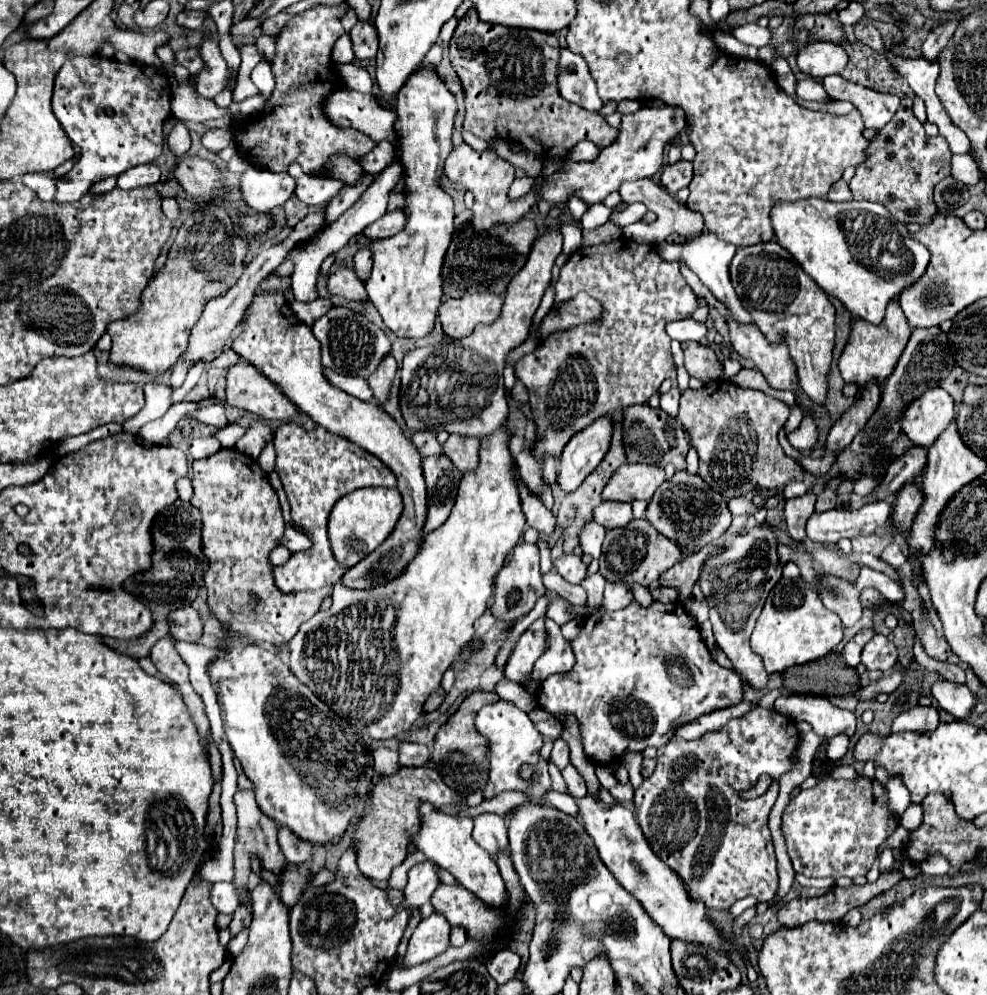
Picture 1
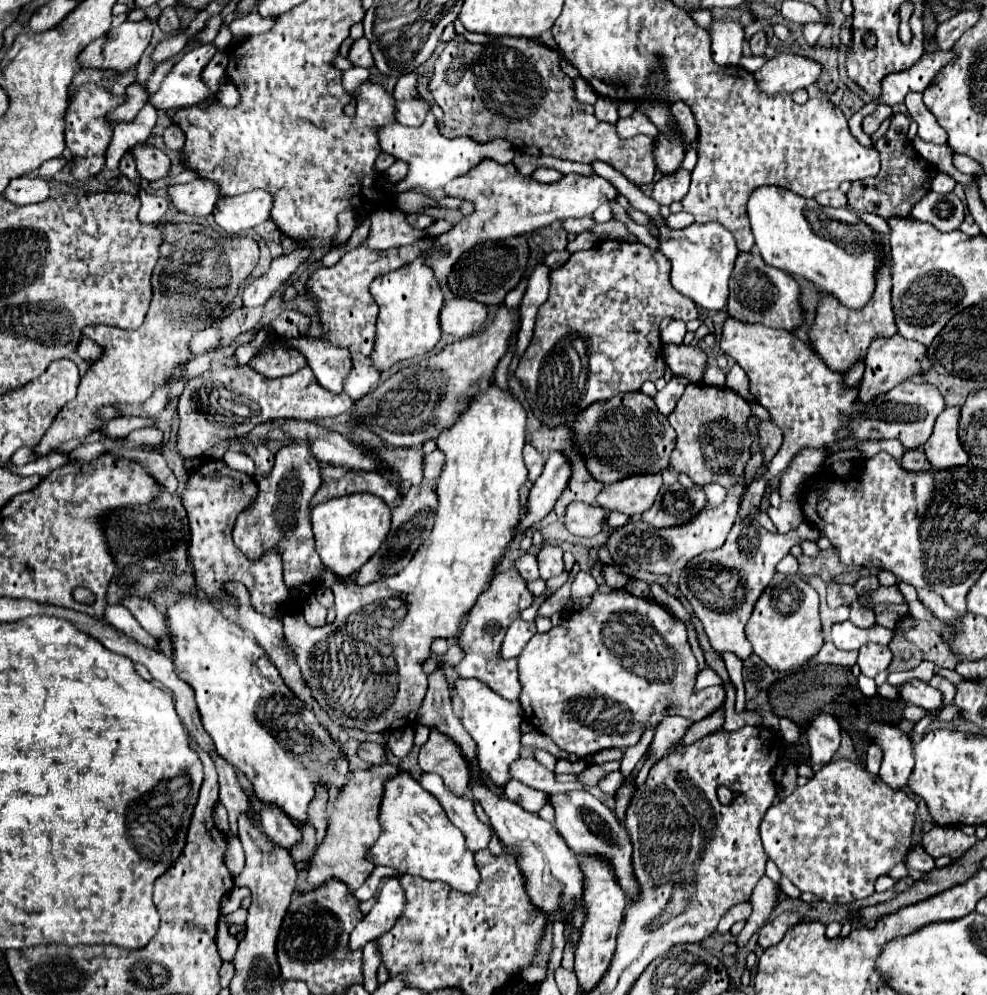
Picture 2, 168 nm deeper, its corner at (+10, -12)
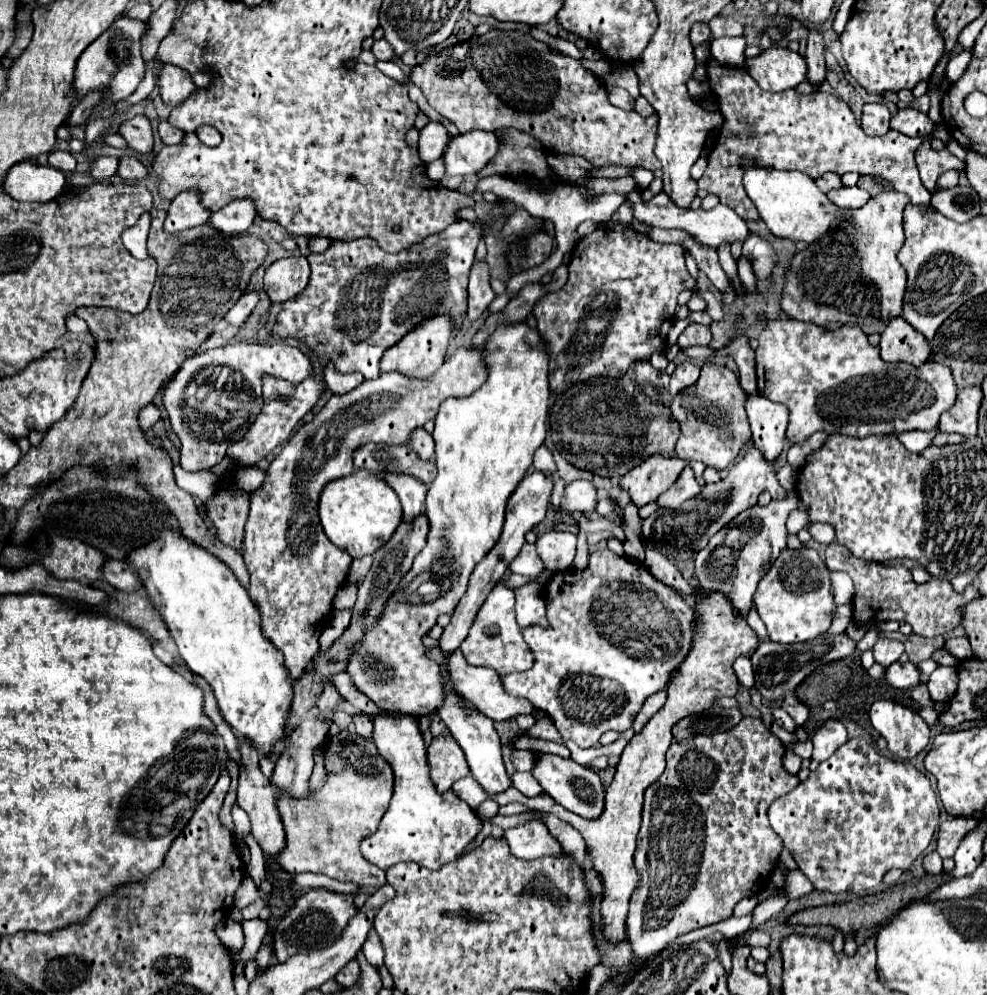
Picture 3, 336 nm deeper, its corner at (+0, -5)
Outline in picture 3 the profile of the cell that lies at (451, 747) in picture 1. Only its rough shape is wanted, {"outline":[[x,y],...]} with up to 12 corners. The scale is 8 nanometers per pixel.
{"outline":[[449,733],[427,749],[439,793],[469,775],[463,749]]}

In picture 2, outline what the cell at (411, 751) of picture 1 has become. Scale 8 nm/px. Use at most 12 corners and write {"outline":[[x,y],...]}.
{"outline":[[361,742],[357,756],[369,764],[387,762],[383,746]]}

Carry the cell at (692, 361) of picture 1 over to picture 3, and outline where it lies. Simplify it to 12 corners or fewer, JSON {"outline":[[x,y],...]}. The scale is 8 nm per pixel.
{"outline":[[689,325],[677,339],[679,349],[709,345],[705,325]]}

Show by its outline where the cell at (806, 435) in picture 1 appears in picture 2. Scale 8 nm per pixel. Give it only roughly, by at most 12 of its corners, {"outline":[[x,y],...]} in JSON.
{"outline":[[729,318],[721,350],[785,436],[751,482],[769,480],[801,448],[897,438],[921,448],[945,410],[929,382],[859,404],[795,334]]}

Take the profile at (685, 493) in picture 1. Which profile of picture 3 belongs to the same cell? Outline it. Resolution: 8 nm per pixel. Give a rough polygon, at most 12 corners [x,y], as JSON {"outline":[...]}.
{"outline":[[683,469],[657,505],[679,509],[701,493],[693,471]]}

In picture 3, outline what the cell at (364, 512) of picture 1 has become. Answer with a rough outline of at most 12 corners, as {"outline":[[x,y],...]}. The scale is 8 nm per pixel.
{"outline":[[361,469],[325,485],[319,519],[361,559],[403,519],[397,493]]}

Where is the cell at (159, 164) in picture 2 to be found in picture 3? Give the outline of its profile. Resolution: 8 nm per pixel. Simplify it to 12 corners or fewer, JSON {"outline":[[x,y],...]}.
{"outline":[[145,115],[119,127],[127,145],[151,155],[153,131]]}

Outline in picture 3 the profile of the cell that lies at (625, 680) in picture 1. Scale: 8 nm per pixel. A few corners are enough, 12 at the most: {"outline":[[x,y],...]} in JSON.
{"outline":[[609,549],[553,575],[505,687],[587,749],[693,649],[693,607]]}

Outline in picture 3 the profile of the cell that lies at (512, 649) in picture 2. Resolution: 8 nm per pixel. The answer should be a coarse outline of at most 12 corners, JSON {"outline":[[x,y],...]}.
{"outline":[[515,589],[517,625],[547,627],[545,591]]}

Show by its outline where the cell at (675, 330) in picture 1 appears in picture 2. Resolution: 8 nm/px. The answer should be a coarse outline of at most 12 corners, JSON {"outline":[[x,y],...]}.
{"outline":[[673,320],[661,332],[665,344],[683,344],[685,324]]}

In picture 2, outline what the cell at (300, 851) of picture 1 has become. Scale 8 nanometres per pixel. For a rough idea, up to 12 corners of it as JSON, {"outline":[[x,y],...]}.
{"outline":[[263,804],[261,826],[273,842],[291,848],[299,828],[273,804]]}

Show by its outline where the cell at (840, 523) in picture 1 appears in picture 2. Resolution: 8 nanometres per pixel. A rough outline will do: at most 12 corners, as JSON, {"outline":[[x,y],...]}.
{"outline":[[737,520],[679,592],[715,652],[751,656],[745,620],[775,566],[821,532]]}

